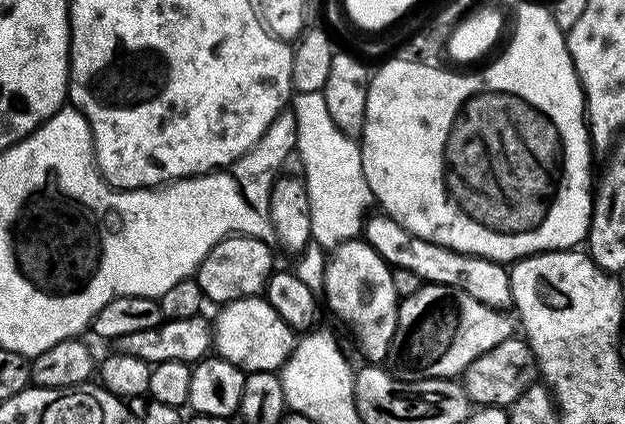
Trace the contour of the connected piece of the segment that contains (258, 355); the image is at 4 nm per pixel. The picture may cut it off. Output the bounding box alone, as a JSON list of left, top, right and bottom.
[213,295,297,374]

